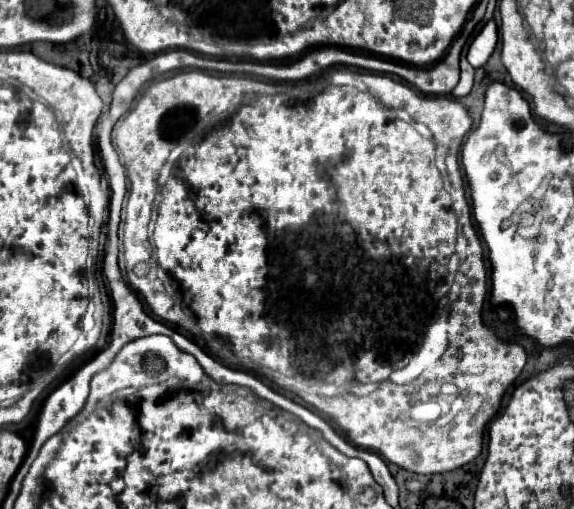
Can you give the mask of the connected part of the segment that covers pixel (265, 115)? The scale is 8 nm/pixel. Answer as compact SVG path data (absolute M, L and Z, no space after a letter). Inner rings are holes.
M340 66L332 68L330 73L321 80L312 81L311 77L299 81L298 83L300 93L298 93L298 97L294 97L294 95L290 95L290 93L282 93L282 91L286 91L286 89L284 89L284 85L280 85L280 83L278 83L278 87L276 87L274 83L264 83L264 81L254 81L254 79L243 77L243 73L218 73L218 71L204 71L204 69L178 69L178 71L170 71L170 76L168 78L166 73L166 75L156 77L156 79L152 79L152 81L148 81L148 83L142 85L142 89L136 93L136 97L134 97L134 101L132 101L128 113L124 113L124 115L116 121L116 125L112 127L112 135L110 135L110 137L112 137L112 145L114 145L114 149L118 151L120 163L122 163L122 167L124 167L126 185L128 185L128 191L122 205L120 222L124 259L126 259L126 281L130 283L130 287L132 287L135 292L142 293L142 297L146 299L146 302L143 298L140 300L148 315L151 316L152 309L154 315L158 315L160 319L174 323L174 325L176 325L176 331L181 332L183 328L183 335L188 338L192 338L192 335L193 339L194 336L200 338L200 331L203 331L208 340L207 344L204 344L204 348L215 359L221 362L222 356L224 365L252 372L265 384L274 389L274 391L278 391L278 393L282 393L282 395L294 399L296 403L300 403L300 405L308 407L310 411L318 413L320 417L324 417L342 437L346 437L352 444L364 449L370 449L370 451L382 455L384 459L388 459L390 463L394 463L394 465L398 465L398 467L402 467L402 469L408 469L408 471L412 471L412 473L432 475L432 473L454 471L454 469L458 469L458 467L462 467L462 465L474 461L474 459L480 455L480 451L482 451L482 441L484 441L484 429L486 429L488 421L492 421L492 419L498 415L504 393L506 393L508 387L514 383L514 379L520 375L520 371L522 371L522 367L524 367L524 363L526 363L526 353L524 353L524 349L522 349L520 345L512 345L512 343L500 341L500 339L494 335L494 331L492 331L490 327L486 327L484 321L482 321L482 309L484 309L484 299L486 299L486 265L484 265L484 249L482 249L482 241L480 241L480 237L476 235L476 229L474 229L474 225L472 225L472 221L470 221L470 209L468 209L468 203L466 203L466 197L464 197L465 182L463 181L463 173L460 170L458 162L460 143L462 143L464 135L470 131L472 119L470 119L470 115L466 113L466 109L464 109L460 103L450 101L450 99L446 99L446 97L426 97L426 95L418 95L411 86L396 81L384 74L360 72L359 70L349 67ZM218 87L230 87L230 93L218 93ZM190 121L192 123L188 127L184 127L184 135L182 135L182 131L180 131L178 127L180 127L180 125L186 125L186 122ZM168 125L176 125L174 131L170 131L170 137L174 137L173 140L178 143L170 143L171 152L160 153L160 145L168 145ZM171 283L178 283L180 298L177 299L176 303L172 301L171 295L167 293L167 288L169 289L171 287ZM424 331L426 331L426 334L423 343L418 347L418 337L420 337L420 333L424 333Z

